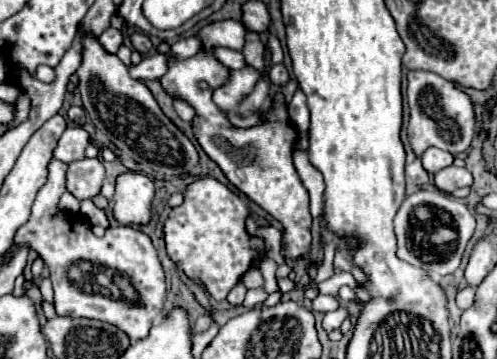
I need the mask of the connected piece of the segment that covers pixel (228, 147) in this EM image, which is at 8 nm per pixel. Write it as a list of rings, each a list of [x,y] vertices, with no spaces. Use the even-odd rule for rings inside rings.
[[[221,20],[221,22],[213,22],[213,24],[205,26],[199,32],[199,36],[203,40],[203,50],[199,54],[195,54],[193,58],[185,58],[185,60],[169,58],[169,70],[161,78],[161,86],[171,98],[181,98],[183,102],[187,102],[189,106],[195,108],[197,116],[193,120],[193,132],[201,144],[201,148],[209,154],[211,160],[215,160],[219,164],[219,168],[225,172],[227,180],[235,188],[239,188],[255,204],[259,204],[267,214],[271,214],[275,220],[279,220],[283,224],[283,228],[285,228],[283,256],[297,260],[309,250],[309,244],[311,244],[309,228],[311,228],[313,218],[309,214],[309,194],[293,166],[293,160],[291,160],[297,132],[289,122],[283,96],[279,94],[273,108],[263,114],[265,122],[261,126],[245,128],[245,130],[233,128],[229,124],[225,112],[221,112],[211,100],[213,90],[217,86],[221,86],[229,74],[229,68],[225,68],[223,64],[219,64],[213,58],[213,48],[225,46],[231,50],[243,50],[245,34],[247,34],[247,30],[237,20]],[[201,80],[205,80],[209,84],[207,90],[199,88]]]

